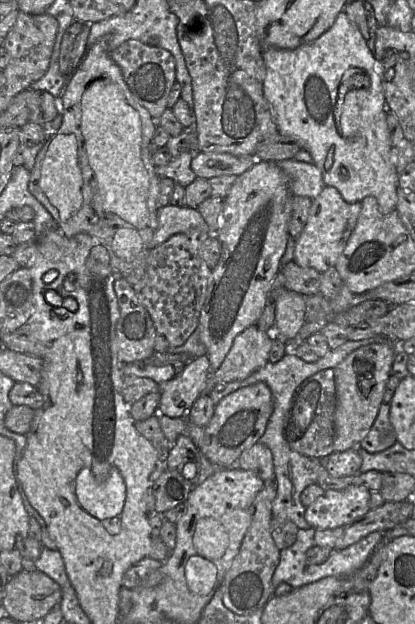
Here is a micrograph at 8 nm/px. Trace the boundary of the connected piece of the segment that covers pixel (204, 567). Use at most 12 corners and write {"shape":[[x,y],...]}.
{"shape":[[191,556],[185,565],[188,588],[209,594],[216,584],[213,561]]}

